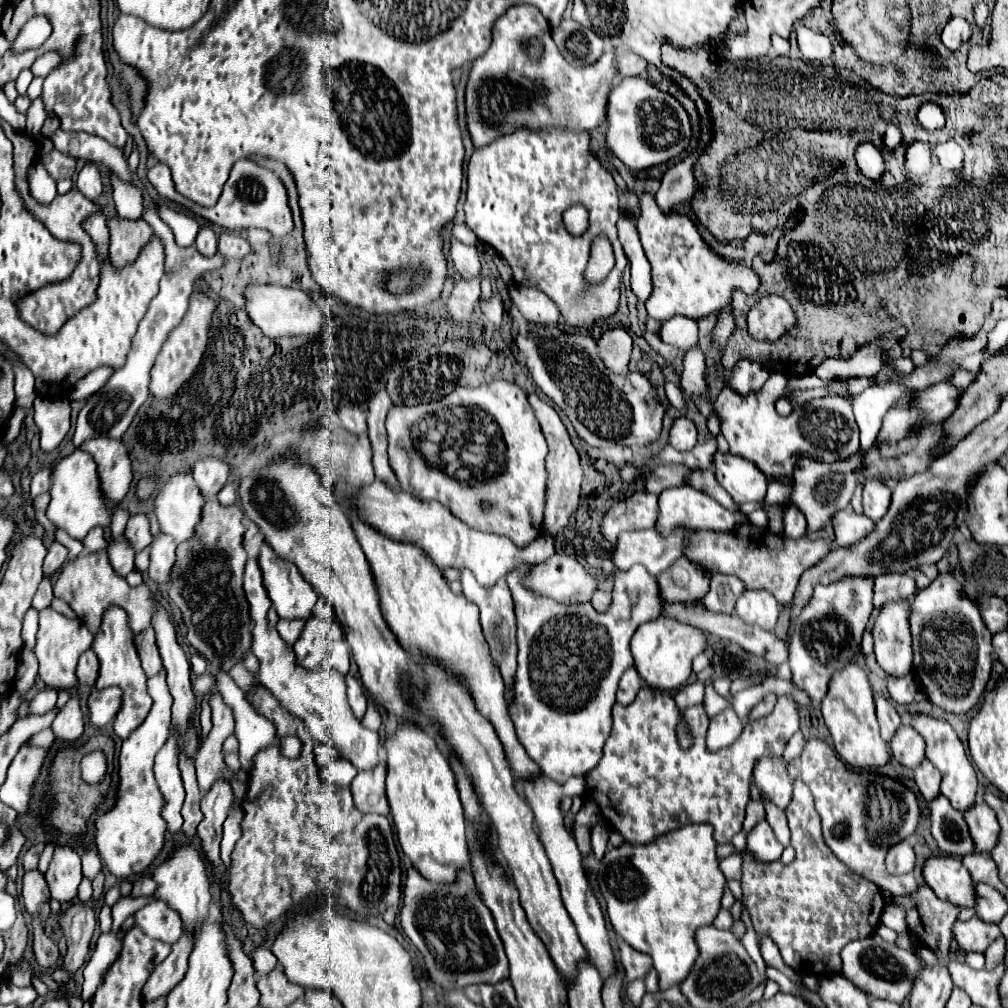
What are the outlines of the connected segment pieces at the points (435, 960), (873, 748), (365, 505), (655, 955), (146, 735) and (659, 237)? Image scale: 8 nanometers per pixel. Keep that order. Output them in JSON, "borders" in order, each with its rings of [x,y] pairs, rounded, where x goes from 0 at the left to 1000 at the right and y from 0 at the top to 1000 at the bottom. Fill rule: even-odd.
{"borders":[[[[405,857],[399,897],[397,919],[419,944],[429,974],[437,976],[440,982],[452,982],[464,976],[492,976],[504,970],[504,950],[498,933],[486,903],[472,883],[466,863],[458,861],[448,877],[429,877],[429,873],[421,873],[421,869]]],[[[841,659],[841,663],[835,663],[825,671],[825,677],[821,679],[821,687],[815,694],[815,710],[817,716],[825,728],[829,746],[837,752],[839,758],[845,762],[871,762],[881,756],[881,744],[877,734],[873,732],[873,722],[869,714],[869,698],[867,698],[867,687],[861,677],[859,667],[849,659]]],[[[377,476],[367,482],[353,486],[355,508],[361,518],[379,528],[381,532],[397,538],[407,538],[417,542],[435,563],[464,563],[476,579],[488,583],[502,567],[510,565],[516,560],[534,560],[551,549],[550,535],[545,530],[536,532],[522,544],[510,542],[502,532],[492,532],[464,524],[458,516],[452,516],[444,504],[435,498],[423,498],[407,488],[391,488]]],[[[685,817],[651,831],[647,837],[617,837],[605,841],[597,851],[597,869],[593,871],[595,885],[601,891],[603,911],[613,929],[629,942],[647,948],[649,960],[655,968],[655,984],[665,978],[673,978],[679,968],[683,968],[694,942],[690,940],[690,923],[708,915],[714,905],[716,885],[720,881],[720,871],[714,865],[714,853],[710,849],[710,833],[706,829],[704,817]]],[[[157,669],[149,673],[147,688],[153,694],[153,700],[147,708],[147,712],[122,735],[119,752],[119,764],[117,764],[117,786],[113,800],[96,809],[94,813],[95,837],[99,843],[101,853],[105,855],[107,863],[115,871],[131,871],[143,867],[163,841],[163,825],[165,815],[159,810],[159,802],[163,798],[163,792],[155,780],[153,774],[153,752],[155,746],[165,738],[167,734],[167,722],[169,722],[169,702],[171,702],[171,690],[165,681],[165,669]],[[155,726],[155,744],[151,740],[151,728]]],[[[645,190],[635,194],[635,214],[632,218],[634,237],[647,262],[649,292],[643,298],[643,313],[659,319],[669,312],[683,315],[698,315],[726,302],[728,288],[746,294],[754,286],[754,274],[746,264],[722,258],[710,252],[694,234],[690,222],[675,208],[657,210]]]]}

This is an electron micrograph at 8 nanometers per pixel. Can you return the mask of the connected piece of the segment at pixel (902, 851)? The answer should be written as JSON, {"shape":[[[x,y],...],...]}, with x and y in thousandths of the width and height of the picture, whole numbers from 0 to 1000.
{"shape":[[[899,833],[881,843],[879,861],[883,867],[901,867],[907,863],[907,843]]]}

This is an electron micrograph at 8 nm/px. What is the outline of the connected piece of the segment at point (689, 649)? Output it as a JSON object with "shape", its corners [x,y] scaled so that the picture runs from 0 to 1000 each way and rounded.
{"shape":[[[647,615],[629,627],[625,643],[631,655],[629,661],[643,681],[653,685],[671,685],[683,677],[687,669],[687,653],[700,645],[700,631],[696,625],[675,617]]]}

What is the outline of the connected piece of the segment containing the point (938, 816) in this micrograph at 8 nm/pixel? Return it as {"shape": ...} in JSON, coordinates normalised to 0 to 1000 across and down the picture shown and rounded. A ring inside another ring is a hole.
{"shape":[[[931,790],[923,798],[923,813],[925,813],[925,829],[931,835],[935,847],[966,847],[966,833],[960,825],[960,817],[956,808],[944,798],[940,798],[938,790]]]}

